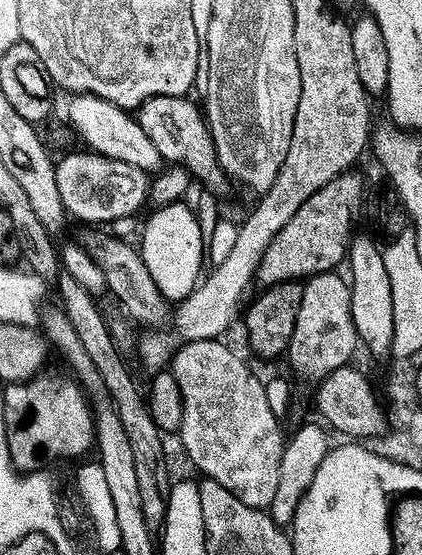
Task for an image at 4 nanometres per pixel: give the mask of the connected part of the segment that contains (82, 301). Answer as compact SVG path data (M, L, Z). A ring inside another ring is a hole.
M64 276L63 286L59 289L59 297L63 300L61 309L66 313L73 330L77 331L82 346L93 359L93 364L104 380L111 402L115 405L116 413L120 416L121 424L125 429L126 438L129 439L130 449L133 450L134 470L137 471L138 490L141 495L141 511L145 515L145 523L152 531L158 530L163 524L163 516L167 513L167 500L171 494L173 476L167 470L167 453L163 450L164 434L155 425L150 410L146 405L144 396L140 393L131 373L119 355L116 342L109 330L107 319L99 315L95 306L96 298L85 287L77 283L77 279Z

